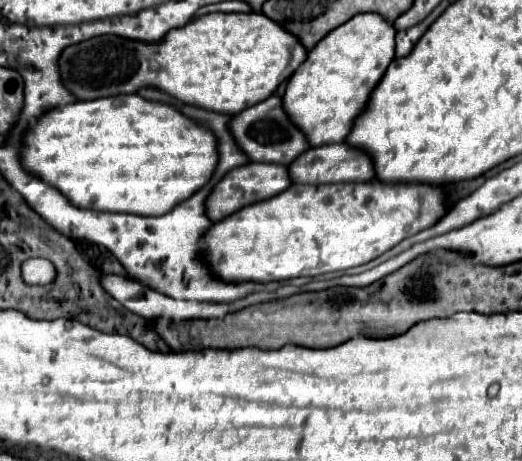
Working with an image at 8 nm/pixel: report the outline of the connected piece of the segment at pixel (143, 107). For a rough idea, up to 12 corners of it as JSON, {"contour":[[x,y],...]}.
{"contour":[[139,94],[51,108],[23,168],[79,208],[159,216],[215,136]]}

